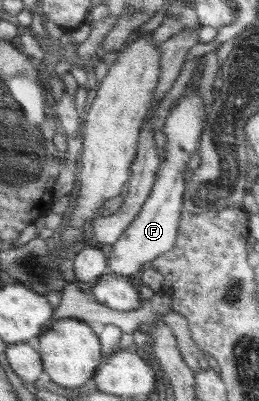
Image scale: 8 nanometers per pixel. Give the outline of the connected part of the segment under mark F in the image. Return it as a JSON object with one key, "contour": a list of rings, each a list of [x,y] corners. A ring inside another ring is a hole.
{"contour":[[[191,92],[180,100],[167,116],[165,125],[160,128],[167,139],[164,147],[166,156],[157,171],[157,178],[141,211],[124,230],[119,240],[108,247],[107,272],[130,277],[146,268],[149,261],[155,260],[173,248],[178,235],[184,186],[188,176],[187,163],[200,146],[200,137],[206,122],[206,109],[199,92]]]}

